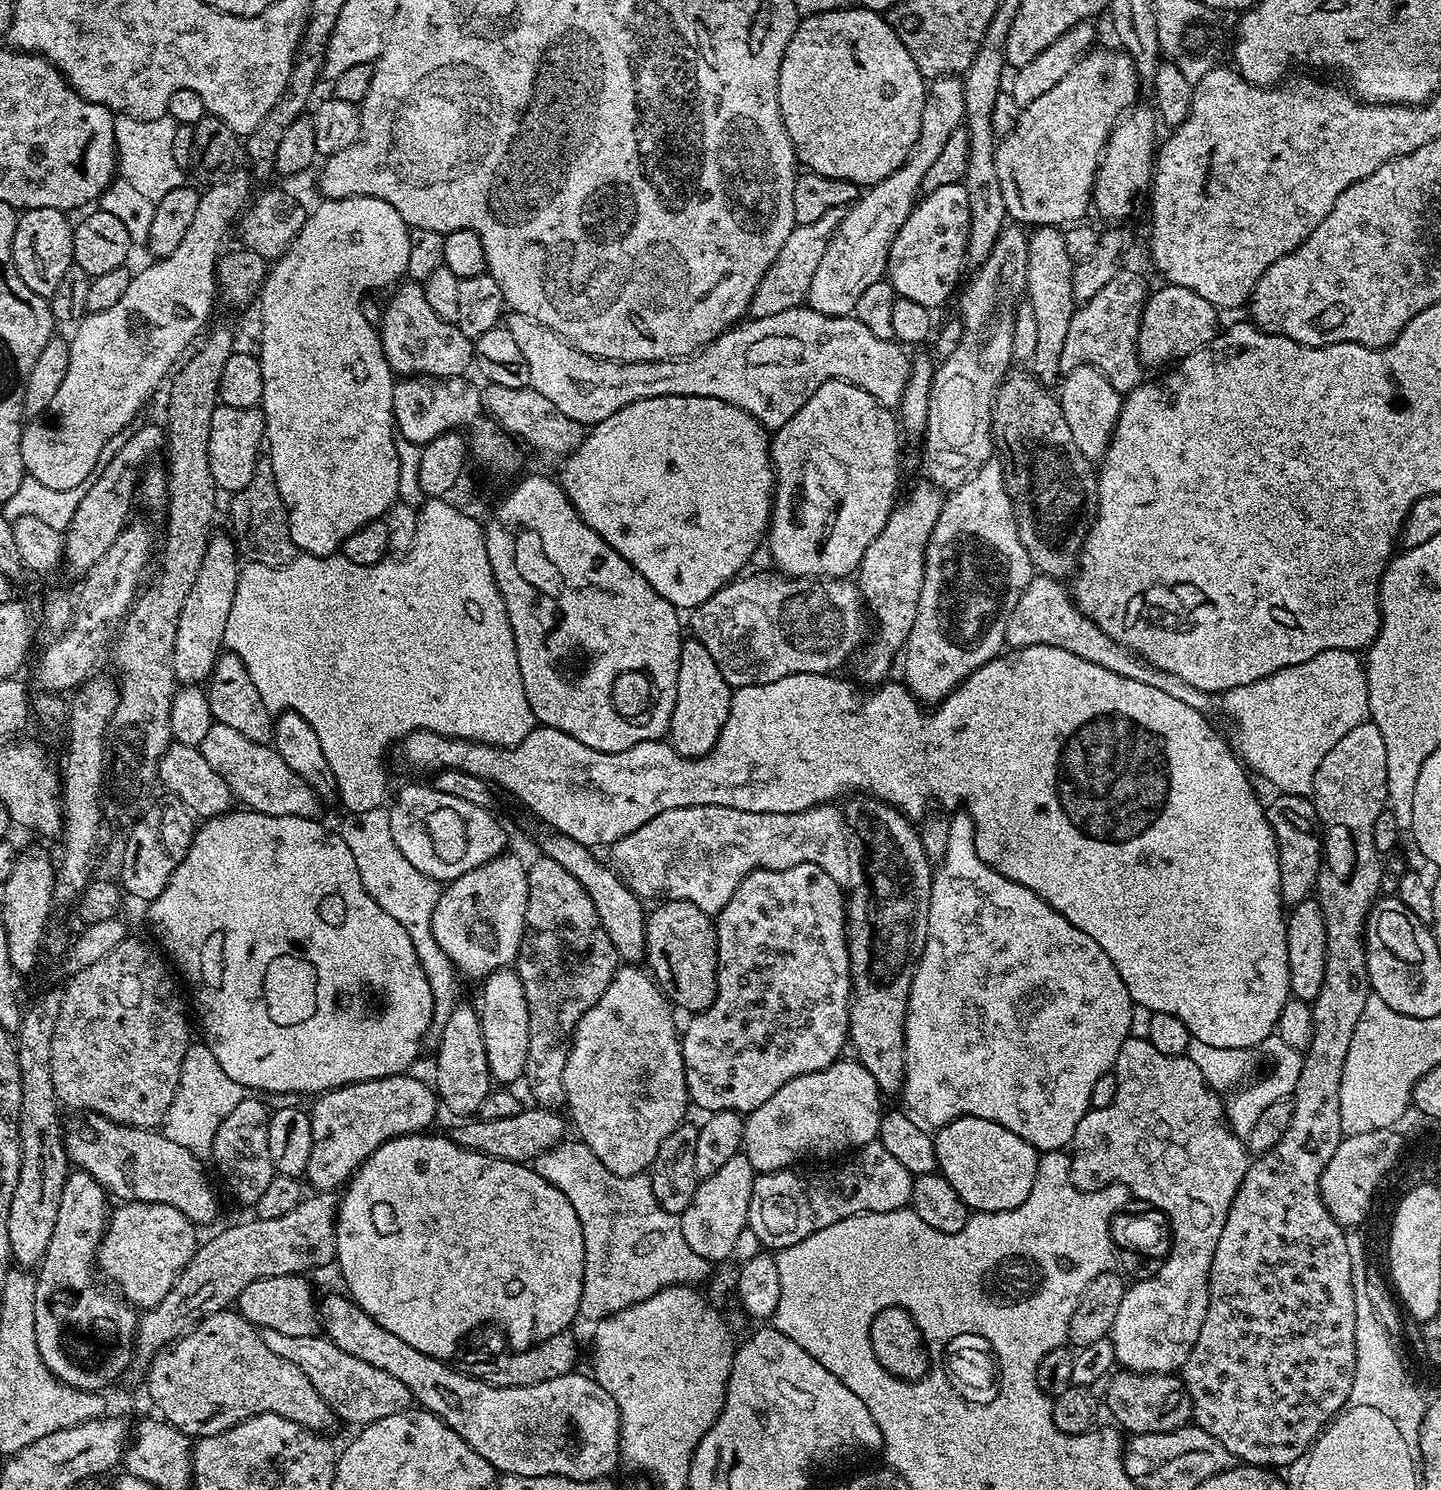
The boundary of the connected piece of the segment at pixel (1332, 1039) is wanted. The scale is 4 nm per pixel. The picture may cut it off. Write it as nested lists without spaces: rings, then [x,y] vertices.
[[[1365,722],[1354,726],[1326,758],[1322,758],[1322,766],[1314,774],[1314,786],[1310,797],[1316,806],[1316,818],[1322,829],[1322,867],[1320,878],[1316,882],[1315,891],[1318,893],[1320,909],[1326,918],[1326,978],[1322,982],[1322,990],[1318,990],[1318,998],[1311,1001],[1312,1025],[1314,1034],[1310,1038],[1310,1046],[1303,1049],[1302,1074],[1298,1074],[1298,1082],[1291,1097],[1293,1104],[1293,1118],[1286,1128],[1281,1140],[1264,1155],[1257,1155],[1249,1163],[1248,1172],[1242,1178],[1240,1188],[1236,1192],[1234,1202],[1228,1211],[1226,1226],[1222,1226],[1222,1234],[1218,1238],[1218,1246],[1214,1250],[1214,1262],[1210,1266],[1210,1278],[1208,1279],[1208,1309],[1206,1318],[1202,1322],[1202,1330],[1198,1334],[1198,1342],[1190,1350],[1182,1369],[1182,1387],[1187,1396],[1192,1399],[1192,1420],[1195,1427],[1206,1430],[1237,1461],[1248,1466],[1266,1468],[1269,1470],[1281,1470],[1287,1466],[1295,1465],[1312,1447],[1316,1437],[1336,1419],[1336,1415],[1343,1408],[1346,1398],[1352,1389],[1354,1382],[1354,1370],[1356,1369],[1356,1347],[1354,1346],[1354,1314],[1356,1313],[1356,1299],[1354,1298],[1354,1286],[1352,1285],[1352,1267],[1350,1266],[1350,1250],[1346,1250],[1346,1232],[1330,1214],[1330,1210],[1324,1204],[1320,1193],[1320,1179],[1330,1162],[1334,1158],[1334,1150],[1338,1150],[1340,1141],[1344,1136],[1342,1118],[1339,1114],[1339,1088],[1342,1086],[1343,1067],[1346,1065],[1346,1056],[1350,1049],[1350,1040],[1354,1035],[1358,1018],[1365,1009],[1366,1000],[1372,992],[1372,983],[1368,977],[1368,946],[1366,943],[1366,929],[1368,927],[1368,912],[1376,903],[1380,892],[1380,860],[1381,853],[1374,846],[1374,818],[1385,811],[1388,802],[1386,790],[1386,742],[1382,742],[1382,734],[1378,726],[1371,722]]]

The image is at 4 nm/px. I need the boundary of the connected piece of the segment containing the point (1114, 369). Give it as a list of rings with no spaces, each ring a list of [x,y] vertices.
[[[1122,270],[1094,298],[1083,301],[1072,313],[1070,330],[1062,345],[1061,373],[1067,374],[1083,364],[1098,369],[1122,394],[1132,392],[1142,383],[1142,365],[1136,350],[1136,339],[1140,333],[1140,317],[1144,311],[1144,301],[1150,295],[1150,288],[1136,272]]]

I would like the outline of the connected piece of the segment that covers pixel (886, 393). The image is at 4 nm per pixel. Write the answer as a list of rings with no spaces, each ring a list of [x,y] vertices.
[[[801,306],[791,308],[790,310],[782,310],[782,314],[770,314],[770,318],[758,318],[757,320],[750,318],[745,322],[729,328],[717,340],[712,341],[711,344],[705,344],[700,351],[694,352],[690,356],[677,358],[675,360],[655,360],[654,362],[630,362],[629,364],[621,364],[619,360],[597,360],[596,357],[590,354],[578,351],[573,344],[569,344],[567,340],[562,339],[557,332],[550,330],[546,326],[542,326],[542,322],[534,322],[534,318],[526,318],[526,314],[509,311],[506,316],[506,327],[510,330],[511,336],[516,339],[518,347],[521,348],[522,354],[526,358],[526,363],[530,365],[530,387],[538,390],[538,394],[543,394],[549,402],[554,402],[554,406],[558,406],[558,410],[562,410],[562,414],[567,414],[568,417],[574,418],[574,422],[585,426],[602,422],[606,418],[610,418],[610,414],[618,414],[618,410],[622,410],[622,406],[630,406],[630,402],[638,402],[642,398],[697,396],[698,398],[718,398],[722,402],[730,402],[734,406],[746,410],[746,414],[753,416],[765,430],[775,430],[786,426],[786,422],[790,422],[790,418],[794,418],[794,414],[798,414],[798,410],[802,410],[802,406],[806,406],[810,394],[814,394],[814,390],[818,390],[818,386],[822,386],[831,380],[850,382],[854,386],[866,390],[866,394],[870,394],[884,408],[899,409],[900,403],[902,402],[902,394],[906,390],[906,382],[910,378],[912,360],[910,356],[904,353],[907,351],[896,340],[878,338],[878,334],[874,334],[866,326],[862,326],[862,322],[858,322],[855,315],[827,316],[826,314],[818,314],[818,310],[814,310],[813,308]]]

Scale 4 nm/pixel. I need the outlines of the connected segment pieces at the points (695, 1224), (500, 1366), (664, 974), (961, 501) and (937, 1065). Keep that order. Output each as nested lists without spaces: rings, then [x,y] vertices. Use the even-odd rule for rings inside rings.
[[[741,1154],[730,1158],[722,1170],[703,1177],[697,1183],[690,1206],[686,1206],[686,1210],[679,1215],[682,1234],[686,1234],[686,1242],[694,1254],[716,1262],[726,1259],[735,1250],[740,1235],[748,1228],[750,1194],[754,1190],[757,1175],[747,1156]]]
[[[569,1330],[559,1332],[550,1338],[546,1338],[542,1342],[538,1342],[534,1346],[530,1346],[521,1352],[515,1350],[503,1350],[493,1358],[488,1352],[468,1352],[463,1353],[464,1364],[462,1363],[463,1371],[468,1375],[478,1378],[482,1382],[486,1382],[490,1386],[502,1386],[503,1388],[513,1388],[514,1386],[534,1386],[538,1382],[550,1382],[550,1378],[562,1378],[568,1375],[577,1367],[576,1359],[580,1356],[580,1344],[576,1341],[575,1331]]]
[[[665,900],[656,906],[647,913],[646,964],[652,967],[650,976],[677,1009],[685,1008],[688,1014],[705,1012],[716,997],[718,946],[713,917],[685,900]]]
[[[993,458],[981,466],[970,482],[955,492],[947,493],[938,522],[930,534],[924,555],[922,594],[918,594],[918,614],[914,614],[910,638],[902,649],[902,680],[908,691],[925,705],[935,706],[972,672],[1001,655],[1006,648],[1004,639],[1008,636],[1008,619],[1013,619],[1033,575],[1030,554],[1026,554],[1026,546],[1022,546],[1022,538],[1018,538],[1016,515],[1004,481],[1003,463]]]
[[[957,811],[949,819],[948,825],[950,838],[946,838],[946,854],[932,877],[926,946],[916,967],[914,982],[910,986],[908,1017],[904,1019],[902,1097],[904,1096],[905,1102],[909,1104],[907,1107],[925,1125],[943,1126],[963,1116],[986,1118],[990,1122],[998,1122],[1006,1126],[1010,1134],[1018,1134],[1018,1138],[1030,1142],[1030,1146],[1034,1146],[1041,1153],[1059,1152],[1071,1145],[1074,1130],[1078,1130],[1078,1122],[1082,1122],[1082,1118],[1092,1108],[1094,1082],[1098,1082],[1102,1074],[1113,1071],[1118,1050],[1122,1050],[1122,1042],[1126,1042],[1130,1034],[1134,1007],[1132,999],[1126,990],[1126,982],[1122,982],[1114,962],[1110,962],[1106,950],[1102,950],[1102,946],[1098,946],[1098,942],[1094,942],[1090,934],[1078,930],[1078,926],[1074,926],[1065,916],[1058,914],[1058,910],[1051,908],[1038,894],[1006,878],[986,862],[982,862],[982,858],[978,858],[978,850],[974,842],[976,831],[967,811]]]

